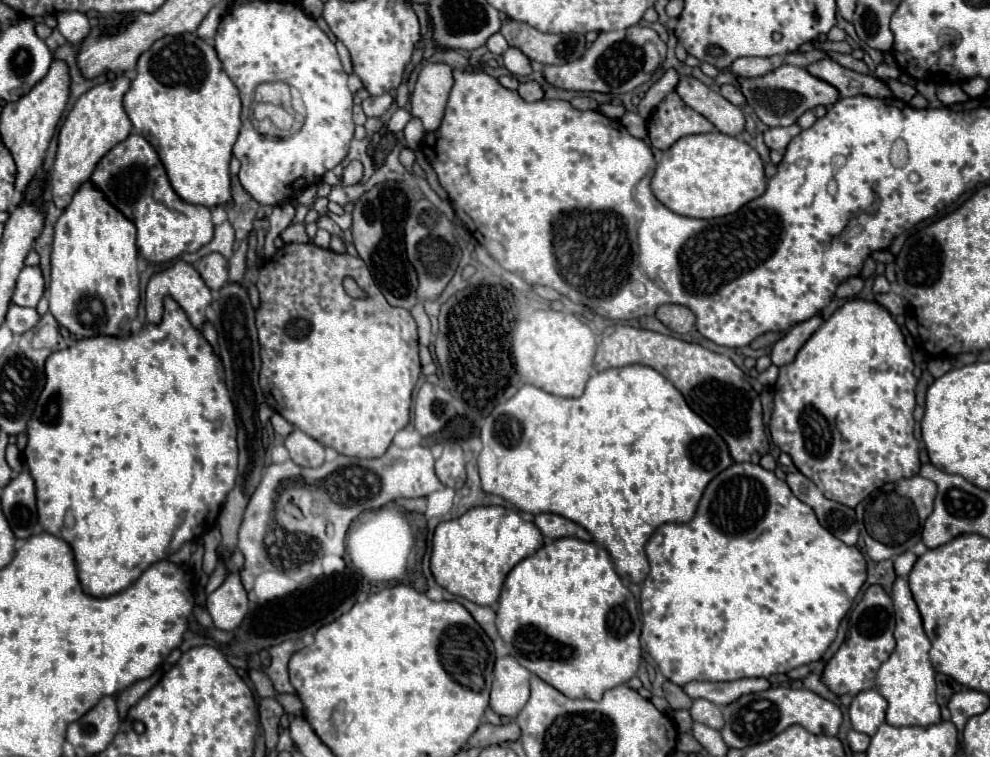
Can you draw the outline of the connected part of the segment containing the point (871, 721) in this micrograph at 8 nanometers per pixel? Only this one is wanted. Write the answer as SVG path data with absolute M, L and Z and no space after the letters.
M876 689L860 691L852 699L852 703L848 707L848 715L850 715L852 727L856 731L866 733L866 735L872 737L872 733L876 733L876 729L884 721L884 715L886 715L886 699Z

